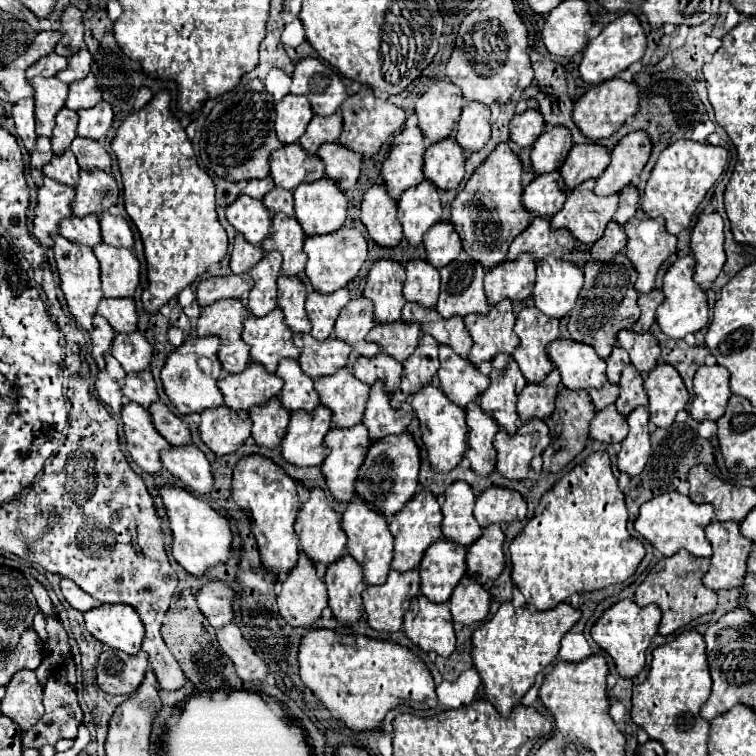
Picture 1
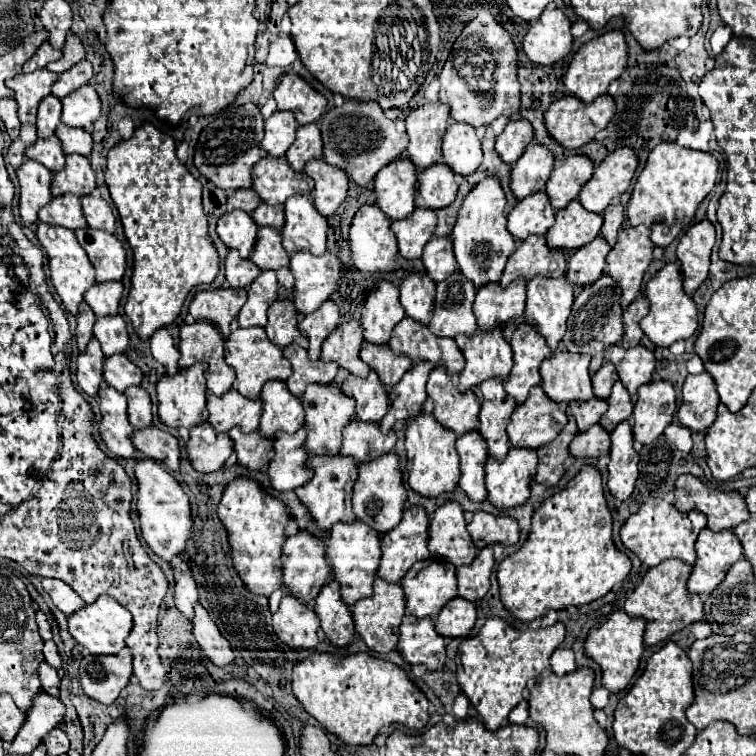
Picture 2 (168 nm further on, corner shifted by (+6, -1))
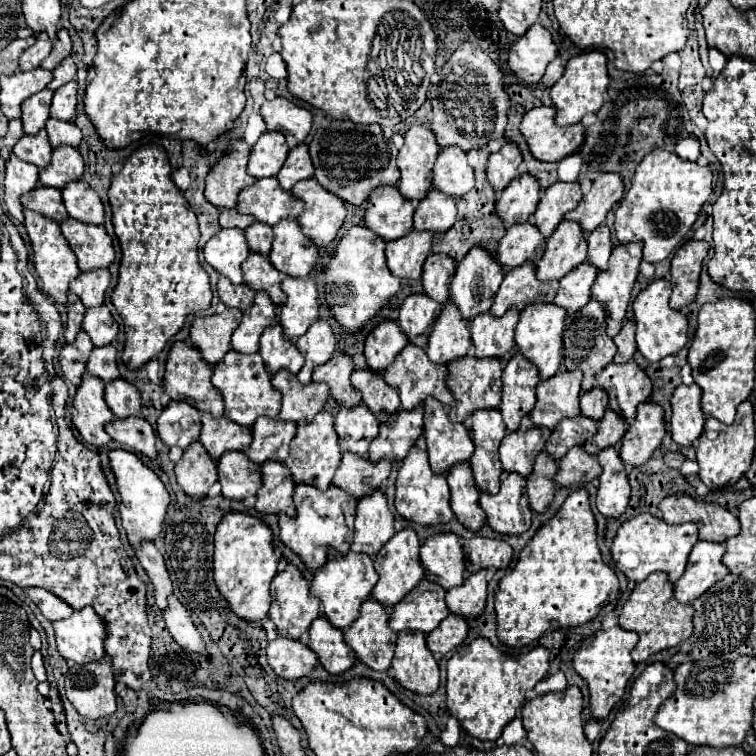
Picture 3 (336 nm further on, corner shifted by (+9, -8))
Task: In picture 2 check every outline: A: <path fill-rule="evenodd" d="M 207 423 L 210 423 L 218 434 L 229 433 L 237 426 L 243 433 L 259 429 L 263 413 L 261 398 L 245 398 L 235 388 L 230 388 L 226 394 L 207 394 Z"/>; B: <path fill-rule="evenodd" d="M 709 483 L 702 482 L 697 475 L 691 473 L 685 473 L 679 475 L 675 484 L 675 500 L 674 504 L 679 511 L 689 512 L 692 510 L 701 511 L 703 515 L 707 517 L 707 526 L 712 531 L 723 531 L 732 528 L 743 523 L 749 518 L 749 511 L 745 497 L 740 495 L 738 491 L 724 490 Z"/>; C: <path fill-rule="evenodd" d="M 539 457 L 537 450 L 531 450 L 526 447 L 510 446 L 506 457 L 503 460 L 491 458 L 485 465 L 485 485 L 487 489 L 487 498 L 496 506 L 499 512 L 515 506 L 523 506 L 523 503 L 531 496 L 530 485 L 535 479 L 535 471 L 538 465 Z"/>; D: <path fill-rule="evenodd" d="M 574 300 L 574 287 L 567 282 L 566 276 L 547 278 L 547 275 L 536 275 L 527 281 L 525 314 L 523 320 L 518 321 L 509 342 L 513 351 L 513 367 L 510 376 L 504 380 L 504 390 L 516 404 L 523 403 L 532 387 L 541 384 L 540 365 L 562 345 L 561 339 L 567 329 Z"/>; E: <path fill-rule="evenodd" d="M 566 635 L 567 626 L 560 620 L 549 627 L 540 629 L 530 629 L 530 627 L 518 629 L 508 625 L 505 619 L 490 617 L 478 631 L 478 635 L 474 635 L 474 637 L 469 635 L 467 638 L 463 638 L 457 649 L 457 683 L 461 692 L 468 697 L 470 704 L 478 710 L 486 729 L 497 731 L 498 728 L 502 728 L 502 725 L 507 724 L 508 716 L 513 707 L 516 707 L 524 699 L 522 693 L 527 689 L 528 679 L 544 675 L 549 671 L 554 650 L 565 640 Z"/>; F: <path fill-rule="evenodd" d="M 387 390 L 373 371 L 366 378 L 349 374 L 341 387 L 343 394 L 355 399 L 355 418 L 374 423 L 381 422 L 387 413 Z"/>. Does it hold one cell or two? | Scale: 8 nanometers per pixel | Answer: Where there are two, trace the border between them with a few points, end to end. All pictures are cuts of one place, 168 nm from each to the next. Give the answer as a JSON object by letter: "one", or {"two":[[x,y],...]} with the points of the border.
{"A":"one","B":"one","C":"one","D":{"two":[[523,320],[529,322],[534,327],[553,351]]},"E":"one","F":"one"}

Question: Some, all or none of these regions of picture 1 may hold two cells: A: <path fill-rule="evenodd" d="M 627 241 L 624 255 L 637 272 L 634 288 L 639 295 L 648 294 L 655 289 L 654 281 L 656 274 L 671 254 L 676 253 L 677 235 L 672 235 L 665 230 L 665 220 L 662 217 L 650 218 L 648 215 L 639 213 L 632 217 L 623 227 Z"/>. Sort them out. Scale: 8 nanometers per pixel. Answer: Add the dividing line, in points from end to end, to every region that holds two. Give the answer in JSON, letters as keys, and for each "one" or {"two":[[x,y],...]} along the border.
{"A":"one"}

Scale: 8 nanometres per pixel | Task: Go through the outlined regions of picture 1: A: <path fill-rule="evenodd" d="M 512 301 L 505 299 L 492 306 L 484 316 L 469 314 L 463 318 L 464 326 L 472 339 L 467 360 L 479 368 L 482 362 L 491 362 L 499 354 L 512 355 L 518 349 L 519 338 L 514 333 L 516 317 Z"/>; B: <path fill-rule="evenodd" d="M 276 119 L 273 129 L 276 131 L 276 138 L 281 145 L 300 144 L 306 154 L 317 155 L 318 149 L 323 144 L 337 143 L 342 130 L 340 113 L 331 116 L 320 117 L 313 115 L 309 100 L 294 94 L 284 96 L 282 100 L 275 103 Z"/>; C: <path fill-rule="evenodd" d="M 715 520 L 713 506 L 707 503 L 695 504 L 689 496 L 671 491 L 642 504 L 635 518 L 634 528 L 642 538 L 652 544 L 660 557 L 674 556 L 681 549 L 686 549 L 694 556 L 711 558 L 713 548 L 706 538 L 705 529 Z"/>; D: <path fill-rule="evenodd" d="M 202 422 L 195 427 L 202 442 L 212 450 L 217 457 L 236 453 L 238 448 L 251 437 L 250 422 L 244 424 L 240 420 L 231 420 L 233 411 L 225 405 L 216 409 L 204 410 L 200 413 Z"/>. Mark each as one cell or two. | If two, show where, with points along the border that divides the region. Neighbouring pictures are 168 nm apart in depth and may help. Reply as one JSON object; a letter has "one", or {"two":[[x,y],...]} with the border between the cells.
{"A":"one","B":{"two":[[313,115],[305,129],[297,143]]},"C":"one","D":"one"}

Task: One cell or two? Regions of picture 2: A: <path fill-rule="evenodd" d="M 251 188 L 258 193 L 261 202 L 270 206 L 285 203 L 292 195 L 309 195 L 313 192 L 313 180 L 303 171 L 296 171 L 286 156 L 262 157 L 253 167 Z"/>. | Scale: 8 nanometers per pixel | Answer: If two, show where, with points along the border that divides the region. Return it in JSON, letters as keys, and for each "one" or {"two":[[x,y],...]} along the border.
{"A":"one"}

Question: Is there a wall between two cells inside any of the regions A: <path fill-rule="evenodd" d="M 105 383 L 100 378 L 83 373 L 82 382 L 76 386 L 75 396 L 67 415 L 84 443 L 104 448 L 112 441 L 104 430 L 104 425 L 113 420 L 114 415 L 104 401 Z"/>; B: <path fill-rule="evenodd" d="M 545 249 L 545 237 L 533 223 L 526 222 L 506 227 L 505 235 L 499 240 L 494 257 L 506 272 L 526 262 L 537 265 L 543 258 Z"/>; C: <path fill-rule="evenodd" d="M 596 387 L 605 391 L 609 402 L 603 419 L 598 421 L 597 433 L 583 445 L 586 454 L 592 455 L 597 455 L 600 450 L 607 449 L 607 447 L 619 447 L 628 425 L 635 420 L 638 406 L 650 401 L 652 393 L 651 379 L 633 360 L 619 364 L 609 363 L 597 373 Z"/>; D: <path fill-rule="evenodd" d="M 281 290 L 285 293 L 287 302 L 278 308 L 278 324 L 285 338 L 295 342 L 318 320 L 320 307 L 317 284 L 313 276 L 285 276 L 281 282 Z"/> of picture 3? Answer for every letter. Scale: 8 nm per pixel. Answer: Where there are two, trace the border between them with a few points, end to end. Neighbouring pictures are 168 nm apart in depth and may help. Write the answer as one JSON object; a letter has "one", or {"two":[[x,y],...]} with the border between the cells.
{"A":"one","B":"one","C":{"two":[[608,408],[616,412],[627,425]]},"D":"one"}

